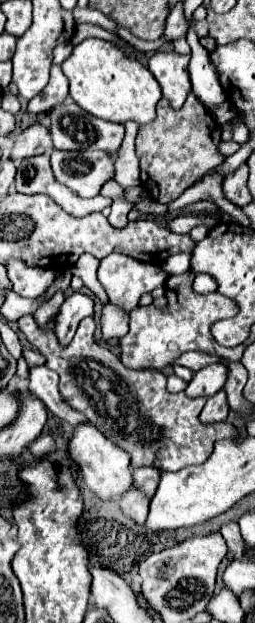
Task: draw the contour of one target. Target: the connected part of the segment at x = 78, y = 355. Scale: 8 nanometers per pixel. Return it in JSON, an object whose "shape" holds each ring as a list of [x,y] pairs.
{"shape":[[[33,315],[17,319],[19,331],[27,341],[47,359],[45,365],[59,373],[59,393],[63,401],[83,413],[109,441],[117,443],[131,455],[133,467],[155,467],[161,471],[179,471],[189,465],[205,463],[213,453],[217,439],[237,439],[237,429],[229,421],[201,423],[199,413],[205,397],[187,397],[181,393],[167,393],[167,377],[157,369],[127,369],[115,353],[101,347],[95,339],[95,321],[91,317],[79,323],[73,341],[65,347],[57,341],[55,319],[41,327]]]}

